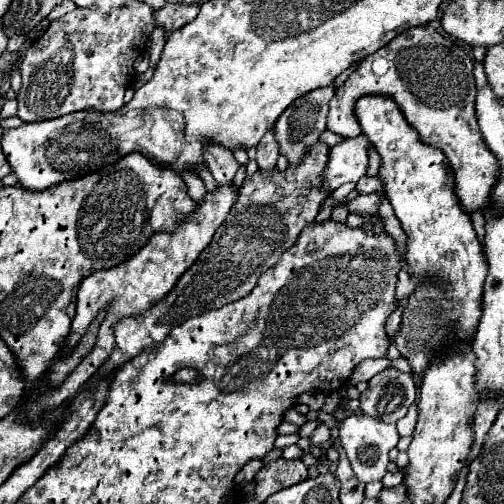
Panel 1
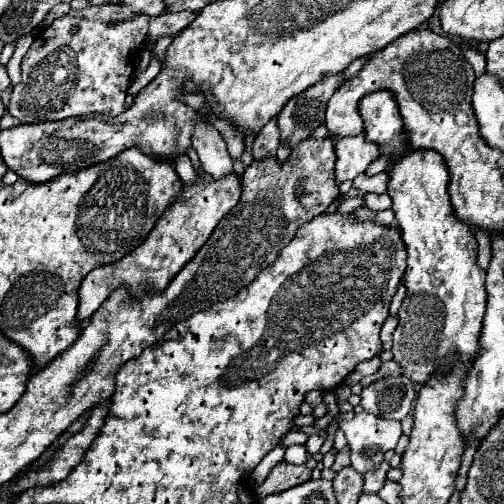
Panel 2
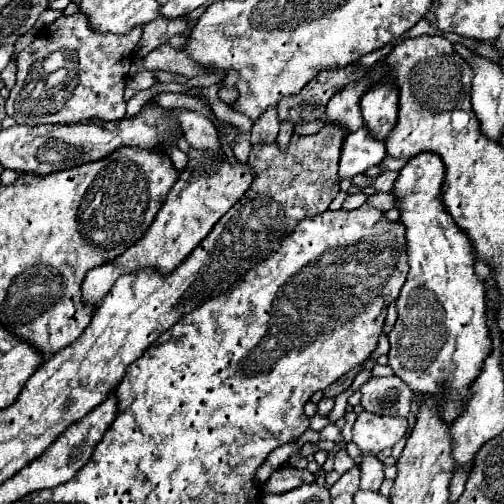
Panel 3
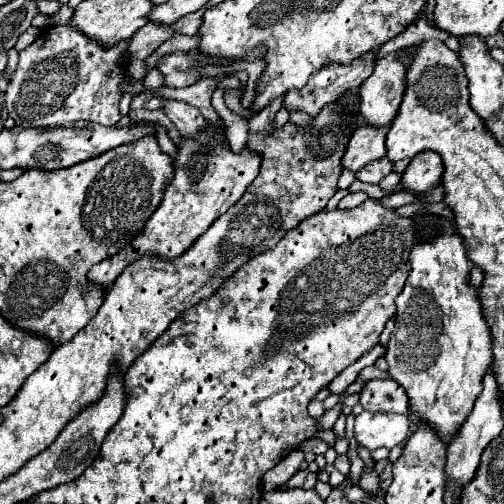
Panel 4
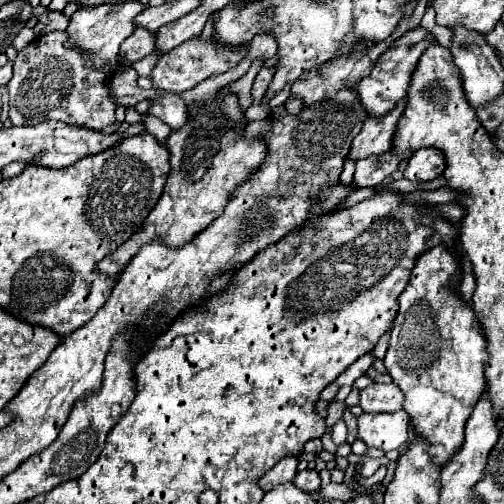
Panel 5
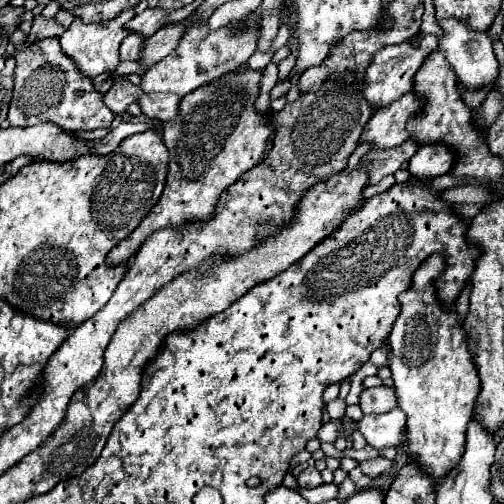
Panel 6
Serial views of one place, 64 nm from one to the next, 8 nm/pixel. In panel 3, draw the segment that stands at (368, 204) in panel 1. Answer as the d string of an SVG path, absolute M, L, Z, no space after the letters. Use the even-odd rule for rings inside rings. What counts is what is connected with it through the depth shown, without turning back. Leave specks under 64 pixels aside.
M378 192L378 194L374 194L374 196L368 196L368 204L372 204L374 208L386 212L397 207L397 200L392 192L388 192L388 194L380 194L380 192Z

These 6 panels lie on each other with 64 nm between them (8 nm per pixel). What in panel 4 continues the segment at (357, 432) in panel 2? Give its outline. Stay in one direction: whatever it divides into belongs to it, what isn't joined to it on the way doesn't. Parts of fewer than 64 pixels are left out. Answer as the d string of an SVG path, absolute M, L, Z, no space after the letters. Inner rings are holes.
M364 410L356 416L354 438L368 450L380 446L394 448L408 438L408 424L408 414L380 414Z

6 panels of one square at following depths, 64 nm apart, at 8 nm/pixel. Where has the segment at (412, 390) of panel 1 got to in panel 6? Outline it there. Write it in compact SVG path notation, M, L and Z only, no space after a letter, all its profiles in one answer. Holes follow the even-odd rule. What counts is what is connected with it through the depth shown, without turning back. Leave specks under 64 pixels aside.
M376 386L376 388L364 388L360 394L360 408L362 414L382 414L396 406L394 390L388 386Z

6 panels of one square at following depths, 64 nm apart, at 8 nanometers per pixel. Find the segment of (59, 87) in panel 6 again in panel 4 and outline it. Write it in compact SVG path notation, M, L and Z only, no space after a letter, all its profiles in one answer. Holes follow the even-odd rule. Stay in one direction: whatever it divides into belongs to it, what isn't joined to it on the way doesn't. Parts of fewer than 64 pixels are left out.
M70 24L46 28L26 50L20 52L18 68L6 88L10 118L24 128L60 126L78 120L114 126L120 120L120 80L124 78L128 40L104 48L88 40Z

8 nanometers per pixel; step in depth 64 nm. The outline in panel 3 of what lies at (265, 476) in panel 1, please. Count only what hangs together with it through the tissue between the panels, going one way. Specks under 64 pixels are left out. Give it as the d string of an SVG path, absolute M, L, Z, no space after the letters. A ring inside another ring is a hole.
M284 466L278 468L270 480L264 484L264 492L274 492L274 494L282 494L288 492L292 488L298 488L300 484L312 484L316 480L316 476L308 470L298 470L292 466Z

